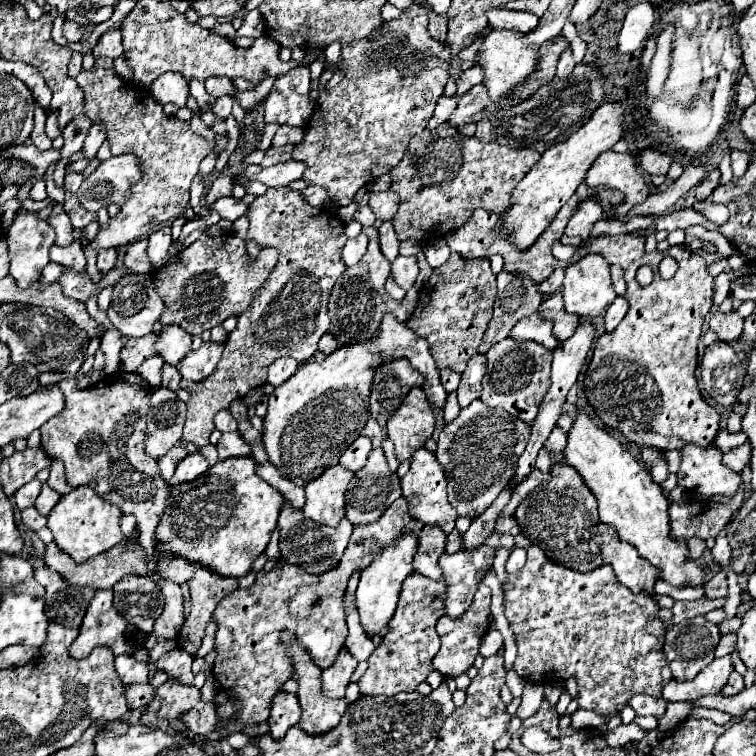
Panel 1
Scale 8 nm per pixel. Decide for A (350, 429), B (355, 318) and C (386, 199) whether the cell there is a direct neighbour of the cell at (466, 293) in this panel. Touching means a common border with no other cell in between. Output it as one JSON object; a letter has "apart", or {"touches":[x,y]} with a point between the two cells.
{"A":{"touches":[426,343]},"B":{"touches":[412,312]},"C":"apart"}

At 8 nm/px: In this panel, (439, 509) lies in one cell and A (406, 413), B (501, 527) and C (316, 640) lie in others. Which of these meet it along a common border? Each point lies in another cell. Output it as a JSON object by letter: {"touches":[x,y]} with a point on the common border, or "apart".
{"A":{"touches":[416,450]},"B":"apart","C":{"touches":[419,519]}}

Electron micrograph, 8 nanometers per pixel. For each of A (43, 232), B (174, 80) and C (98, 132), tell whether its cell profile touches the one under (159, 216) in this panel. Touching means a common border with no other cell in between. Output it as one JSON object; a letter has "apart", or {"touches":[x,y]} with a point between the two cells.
{"A":"apart","B":{"touches":[153,97]},"C":{"touches":[104,127]}}

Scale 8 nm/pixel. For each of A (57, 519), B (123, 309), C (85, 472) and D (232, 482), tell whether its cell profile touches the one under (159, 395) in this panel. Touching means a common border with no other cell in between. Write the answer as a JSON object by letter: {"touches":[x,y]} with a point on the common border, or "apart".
{"A":"apart","B":"apart","C":{"touches":[145,430]},"D":"apart"}

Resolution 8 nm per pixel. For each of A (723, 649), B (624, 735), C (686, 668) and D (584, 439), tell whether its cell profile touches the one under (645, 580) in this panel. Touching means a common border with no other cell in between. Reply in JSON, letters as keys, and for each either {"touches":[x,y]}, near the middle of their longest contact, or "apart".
{"A":"apart","B":"apart","C":"apart","D":{"touches":[610,524]}}

